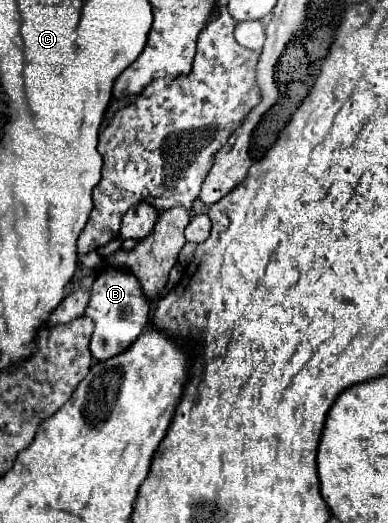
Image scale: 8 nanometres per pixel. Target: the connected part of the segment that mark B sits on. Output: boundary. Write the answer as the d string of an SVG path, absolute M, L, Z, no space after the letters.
M107 267L97 275L91 287L91 299L85 315L95 323L95 331L91 337L91 353L97 361L107 361L133 345L133 341L143 333L149 317L149 301L141 291L137 279L121 269Z

